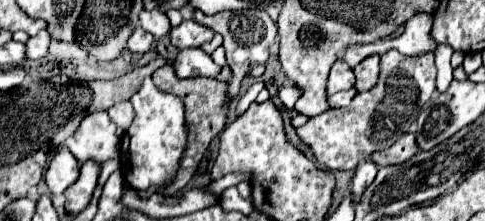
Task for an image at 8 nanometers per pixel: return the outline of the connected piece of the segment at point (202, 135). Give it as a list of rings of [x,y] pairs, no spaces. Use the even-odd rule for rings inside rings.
[[[167,64],[163,68],[159,68],[153,74],[153,82],[157,88],[171,92],[175,96],[179,96],[185,102],[185,118],[187,118],[187,126],[189,126],[189,138],[187,138],[187,150],[181,158],[181,170],[177,172],[175,182],[165,190],[167,196],[177,194],[179,190],[183,190],[187,186],[187,182],[191,180],[191,176],[195,174],[201,158],[205,156],[209,142],[223,132],[225,124],[227,124],[227,114],[229,114],[229,102],[227,102],[227,82],[221,82],[217,78],[185,78],[185,80],[177,80],[177,74],[173,72],[173,66]]]

